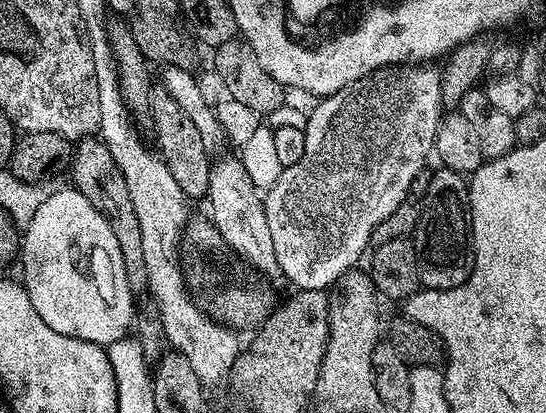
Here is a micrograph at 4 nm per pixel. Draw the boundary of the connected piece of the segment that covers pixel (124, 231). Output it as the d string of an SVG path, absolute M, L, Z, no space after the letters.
M88 137L74 144L69 164L70 175L70 182L75 190L80 191L105 218L111 220L113 237L117 237L117 245L121 249L121 261L125 261L125 277L132 292L142 292L147 286L147 274L145 256L141 253L141 229L137 229L137 217L133 213L133 205L129 201L121 169L117 169L117 161L113 161L113 153L109 153L102 139Z

